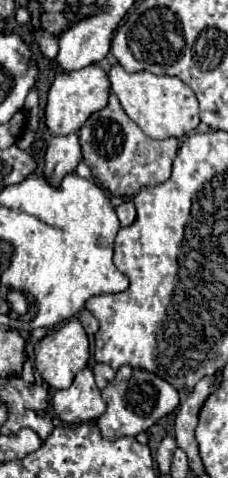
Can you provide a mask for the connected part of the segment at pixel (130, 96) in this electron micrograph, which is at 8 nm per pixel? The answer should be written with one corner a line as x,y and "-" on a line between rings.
113,65
109,71
111,91
119,97
121,107
129,115
131,121
151,139
167,139
167,137
185,137
195,131
199,125
199,103
191,87
187,87
177,77
153,75
149,71
127,73
121,65

